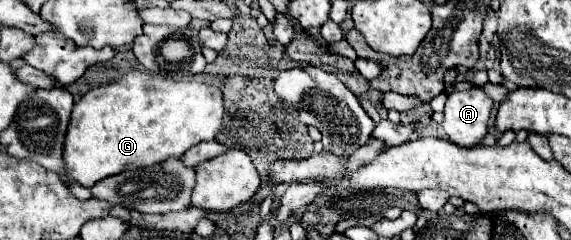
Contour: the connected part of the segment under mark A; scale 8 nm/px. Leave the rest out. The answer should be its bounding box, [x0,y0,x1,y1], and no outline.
[443,88,493,148]

